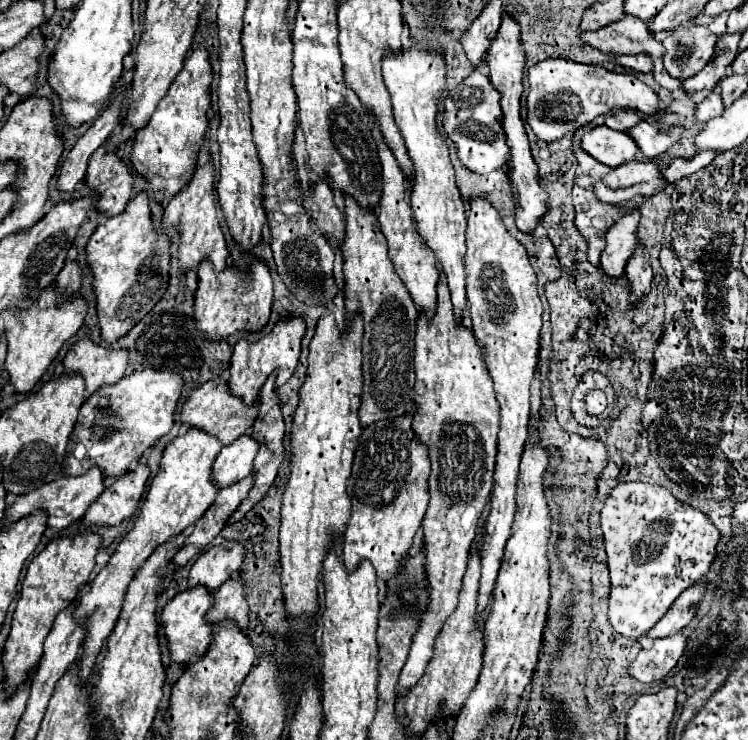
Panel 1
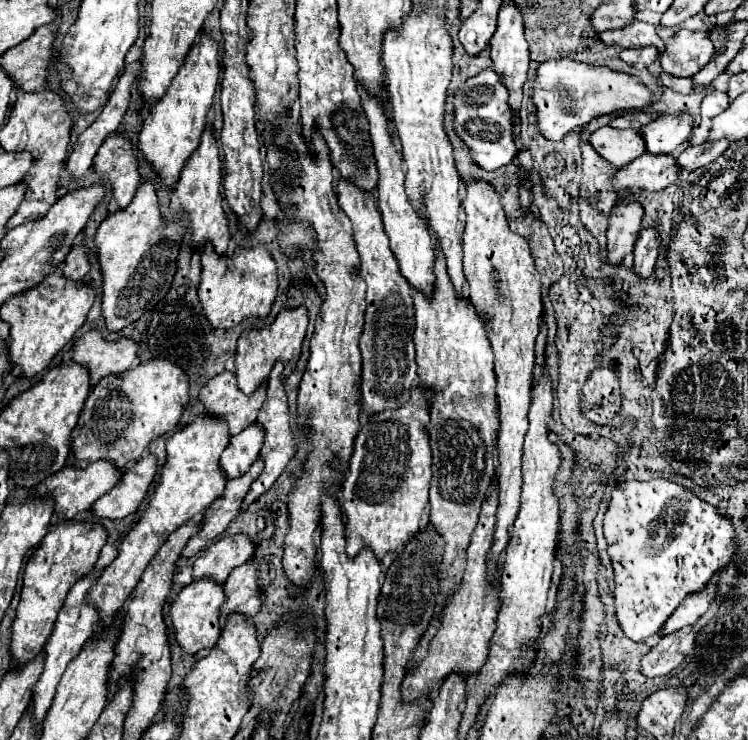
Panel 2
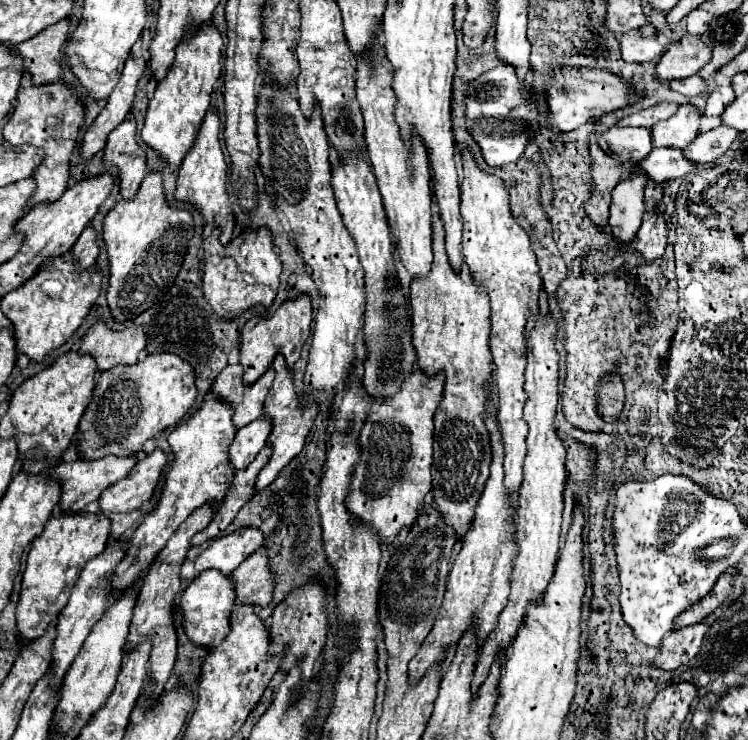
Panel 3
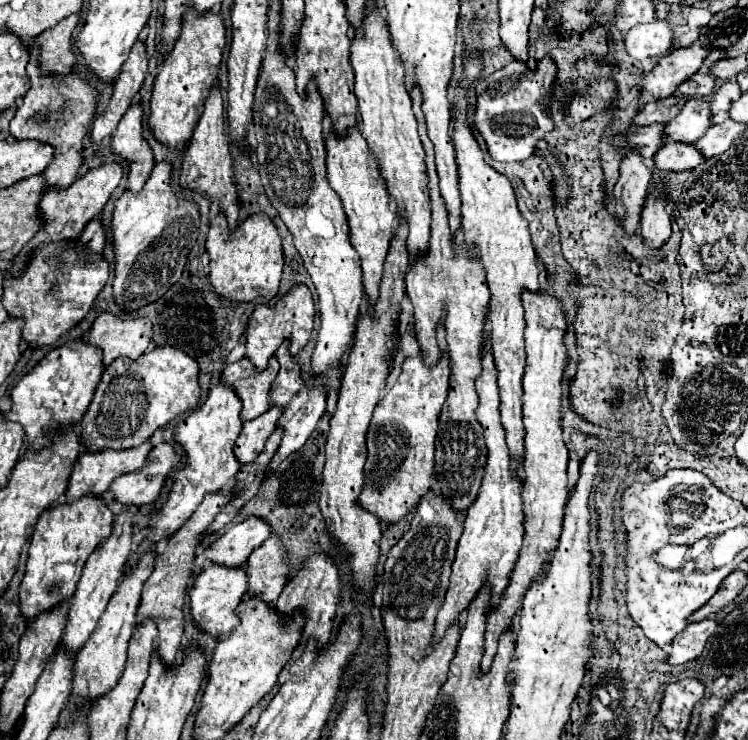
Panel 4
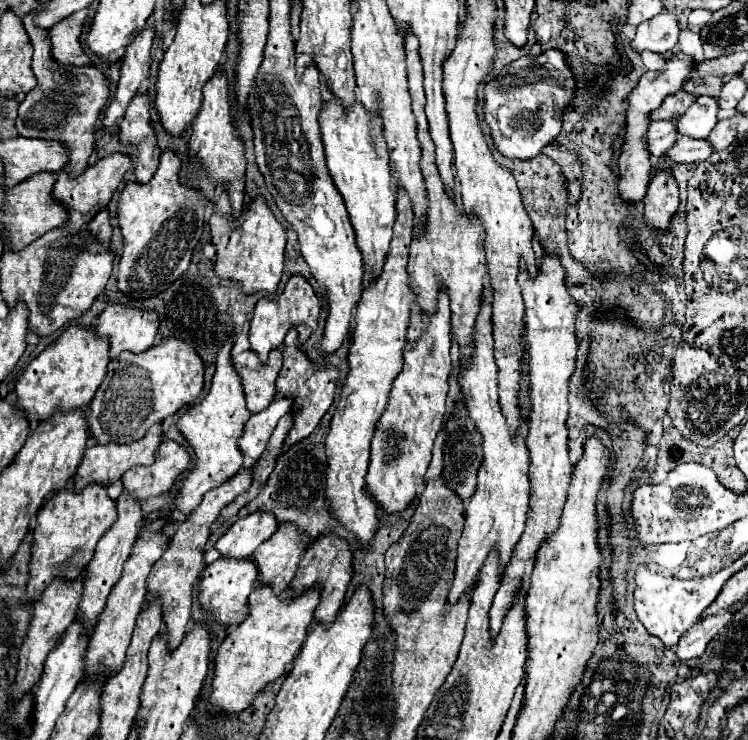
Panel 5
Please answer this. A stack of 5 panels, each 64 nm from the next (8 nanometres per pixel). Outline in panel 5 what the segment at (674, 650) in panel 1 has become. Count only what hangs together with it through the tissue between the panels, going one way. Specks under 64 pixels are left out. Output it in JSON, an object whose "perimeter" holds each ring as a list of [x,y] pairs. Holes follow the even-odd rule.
{"perimeter":[[[720,612],[716,616],[708,616],[704,620],[698,620],[698,624],[694,624],[694,628],[690,628],[682,634],[682,640],[676,646],[678,660],[684,662],[690,658],[702,656],[708,642],[712,640],[712,636],[718,630],[722,630],[730,622],[730,618],[732,618],[732,612]]]}

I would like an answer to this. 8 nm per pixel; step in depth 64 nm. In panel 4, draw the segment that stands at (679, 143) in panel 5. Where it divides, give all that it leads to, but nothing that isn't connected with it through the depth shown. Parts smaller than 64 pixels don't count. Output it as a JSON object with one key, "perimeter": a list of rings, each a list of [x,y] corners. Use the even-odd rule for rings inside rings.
{"perimeter":[[[666,142],[658,150],[658,156],[654,156],[654,166],[662,172],[694,170],[702,162],[704,162],[704,156],[696,148],[692,148],[690,144],[678,144],[678,142]]]}

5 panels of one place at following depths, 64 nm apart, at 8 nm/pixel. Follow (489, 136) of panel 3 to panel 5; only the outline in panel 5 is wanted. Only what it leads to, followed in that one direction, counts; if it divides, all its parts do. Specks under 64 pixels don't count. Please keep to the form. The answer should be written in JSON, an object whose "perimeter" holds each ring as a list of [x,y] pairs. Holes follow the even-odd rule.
{"perimeter":[[[548,50],[536,58],[522,56],[510,66],[504,66],[496,76],[492,76],[484,84],[484,108],[482,108],[482,120],[490,128],[490,136],[494,140],[494,148],[506,156],[506,158],[518,158],[528,160],[542,152],[544,146],[548,146],[562,130],[562,112],[568,108],[570,100],[574,98],[576,84],[572,78],[572,70],[566,64],[566,58],[558,50]]]}

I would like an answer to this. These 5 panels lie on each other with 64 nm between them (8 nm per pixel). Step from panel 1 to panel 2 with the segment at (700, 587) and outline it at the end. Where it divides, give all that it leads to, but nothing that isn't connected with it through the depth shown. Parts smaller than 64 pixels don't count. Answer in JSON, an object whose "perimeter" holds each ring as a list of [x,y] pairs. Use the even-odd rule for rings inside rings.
{"perimeter":[[[712,578],[710,584],[706,584],[706,588],[702,588],[702,592],[696,592],[694,596],[686,596],[686,600],[682,600],[682,606],[678,606],[678,610],[674,610],[670,614],[670,620],[666,626],[662,626],[662,632],[658,632],[660,636],[676,632],[684,626],[692,626],[710,606],[710,602],[714,600],[714,590],[716,590],[716,580]]]}

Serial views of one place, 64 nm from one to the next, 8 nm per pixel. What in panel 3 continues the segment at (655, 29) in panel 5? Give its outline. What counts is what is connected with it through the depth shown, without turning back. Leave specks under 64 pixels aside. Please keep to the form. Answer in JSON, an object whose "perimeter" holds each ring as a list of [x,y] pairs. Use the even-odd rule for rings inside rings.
{"perimeter":[[[636,28],[622,36],[620,52],[622,52],[624,62],[642,64],[642,62],[656,62],[662,56],[664,46],[660,44],[660,40],[656,36],[650,36],[650,38],[640,36],[640,32]]]}

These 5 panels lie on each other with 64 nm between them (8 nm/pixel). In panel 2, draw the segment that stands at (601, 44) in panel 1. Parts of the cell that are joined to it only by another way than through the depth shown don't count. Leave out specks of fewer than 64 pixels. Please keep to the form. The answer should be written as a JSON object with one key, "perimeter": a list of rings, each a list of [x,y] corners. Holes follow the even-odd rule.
{"perimeter":[[[634,20],[634,24],[628,24],[626,28],[612,28],[608,32],[596,34],[596,38],[606,46],[618,46],[618,48],[644,48],[654,46],[662,54],[664,42],[656,34],[656,26]],[[660,72],[660,80],[666,88],[680,92],[680,94],[690,94],[694,90],[690,78],[674,78],[674,76],[666,76],[666,72]]]}

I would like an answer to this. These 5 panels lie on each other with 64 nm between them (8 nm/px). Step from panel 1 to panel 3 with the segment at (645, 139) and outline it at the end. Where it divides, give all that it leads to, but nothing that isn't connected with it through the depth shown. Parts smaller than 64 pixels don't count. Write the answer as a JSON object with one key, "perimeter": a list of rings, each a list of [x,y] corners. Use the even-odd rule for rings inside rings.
{"perimeter":[[[690,104],[680,106],[670,120],[660,120],[654,128],[650,128],[654,148],[686,148],[690,140],[698,136],[698,126],[700,110]]]}

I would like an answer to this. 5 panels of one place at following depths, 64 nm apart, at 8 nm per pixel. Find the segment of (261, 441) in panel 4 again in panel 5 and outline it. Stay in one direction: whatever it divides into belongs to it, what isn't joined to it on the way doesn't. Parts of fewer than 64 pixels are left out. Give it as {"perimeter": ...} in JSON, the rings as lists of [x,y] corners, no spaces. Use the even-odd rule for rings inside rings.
{"perimeter":[[[276,396],[274,402],[262,410],[260,414],[252,416],[248,422],[246,422],[246,428],[244,428],[244,434],[242,438],[238,440],[238,448],[242,452],[242,456],[246,458],[252,458],[252,460],[258,460],[268,444],[268,438],[270,434],[274,432],[278,420],[290,410],[290,400],[282,398],[282,396]]]}

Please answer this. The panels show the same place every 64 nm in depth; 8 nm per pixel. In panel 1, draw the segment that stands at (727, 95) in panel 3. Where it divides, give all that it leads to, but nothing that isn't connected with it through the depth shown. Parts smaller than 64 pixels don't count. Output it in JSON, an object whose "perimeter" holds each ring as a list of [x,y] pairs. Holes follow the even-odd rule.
{"perimeter":[[[712,92],[712,94],[708,94],[698,106],[696,106],[696,120],[698,122],[708,122],[710,118],[716,118],[716,116],[720,116],[724,112],[724,106],[722,106],[722,98],[720,98],[720,94],[716,94],[716,92]]]}

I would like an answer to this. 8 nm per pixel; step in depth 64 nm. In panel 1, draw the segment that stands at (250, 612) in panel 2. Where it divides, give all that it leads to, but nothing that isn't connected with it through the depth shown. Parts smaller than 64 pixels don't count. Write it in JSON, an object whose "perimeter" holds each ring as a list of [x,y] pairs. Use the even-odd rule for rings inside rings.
{"perimeter":[[[228,580],[214,592],[214,604],[212,610],[206,614],[206,620],[210,624],[218,624],[224,618],[230,618],[238,624],[238,628],[248,626],[248,602],[244,598],[244,588],[240,580]]]}

